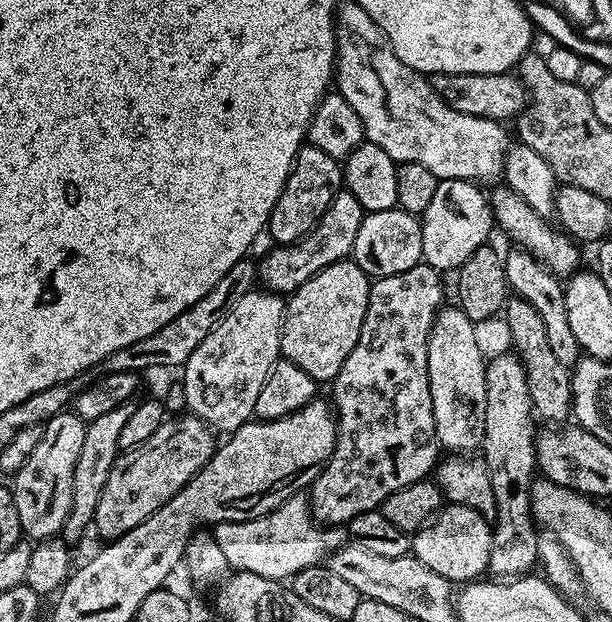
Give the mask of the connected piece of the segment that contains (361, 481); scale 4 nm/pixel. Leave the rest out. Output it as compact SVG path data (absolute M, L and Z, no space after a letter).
M422 263L399 275L378 277L370 284L367 315L363 315L359 343L355 343L351 355L347 355L347 363L339 367L339 375L331 382L331 404L337 418L337 442L325 470L314 479L307 493L309 509L322 525L348 526L355 515L377 509L387 499L387 495L399 491L399 487L426 480L438 464L439 442L427 375L427 347L433 321L445 297L445 285L441 277L438 270Z

